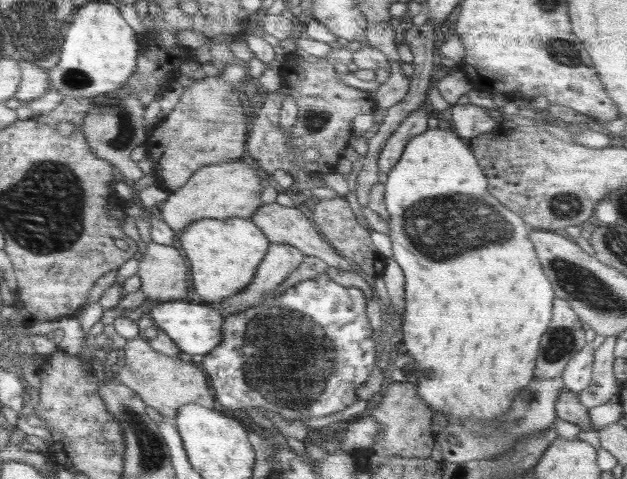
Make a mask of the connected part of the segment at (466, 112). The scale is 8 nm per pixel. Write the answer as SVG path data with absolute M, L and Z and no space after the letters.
M470 103L454 105L447 116L452 124L452 130L462 139L470 140L479 134L488 135L496 128L496 121L487 109Z

